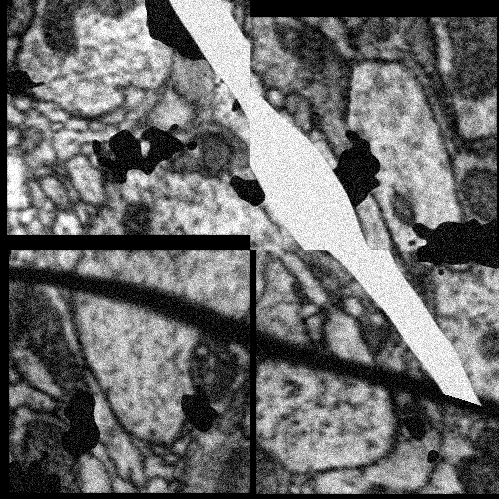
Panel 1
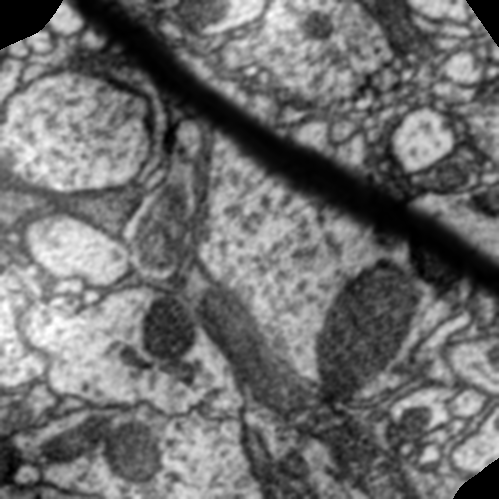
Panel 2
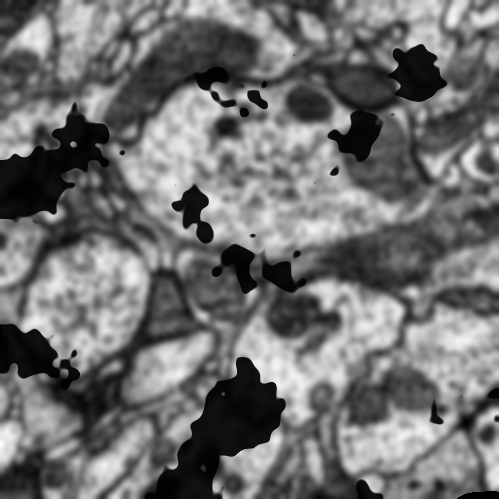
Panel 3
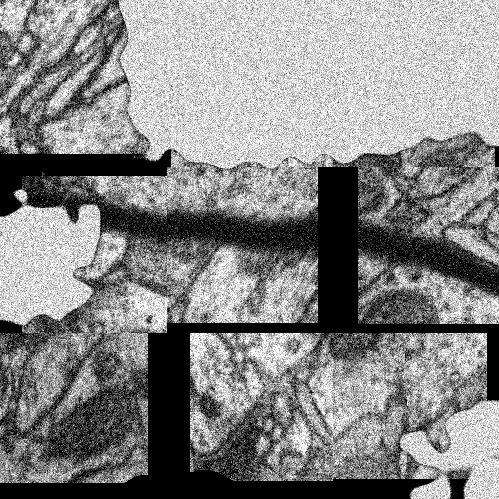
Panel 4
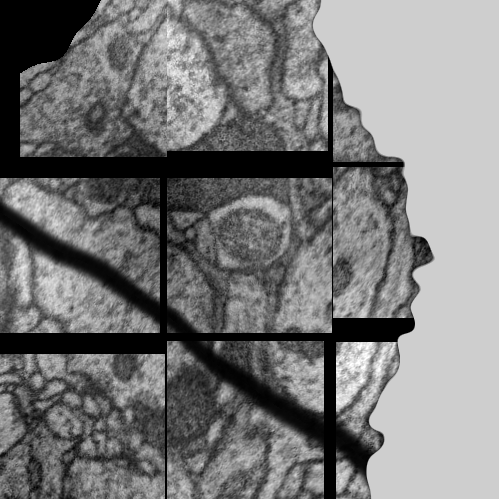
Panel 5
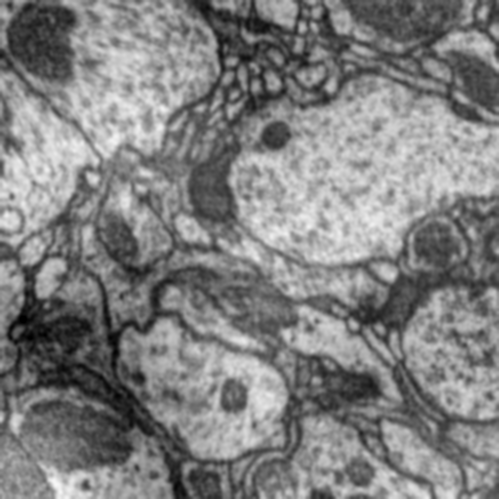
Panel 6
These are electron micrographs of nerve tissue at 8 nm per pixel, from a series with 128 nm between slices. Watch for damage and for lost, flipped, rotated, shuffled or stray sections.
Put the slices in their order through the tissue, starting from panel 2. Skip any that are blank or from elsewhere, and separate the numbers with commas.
2, 3, 4, 5, 6, 1

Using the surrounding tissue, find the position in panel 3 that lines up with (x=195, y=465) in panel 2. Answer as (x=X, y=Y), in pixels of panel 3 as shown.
(x=453, y=349)

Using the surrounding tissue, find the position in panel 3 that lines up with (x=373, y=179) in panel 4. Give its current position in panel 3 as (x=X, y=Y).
(x=370, y=165)

